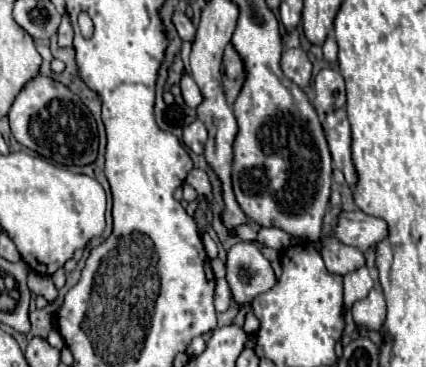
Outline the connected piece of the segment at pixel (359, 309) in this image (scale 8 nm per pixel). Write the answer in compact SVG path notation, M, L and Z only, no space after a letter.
M373 288L365 300L355 302L351 314L357 328L379 332L385 324L385 314L387 314L387 304L383 294Z

